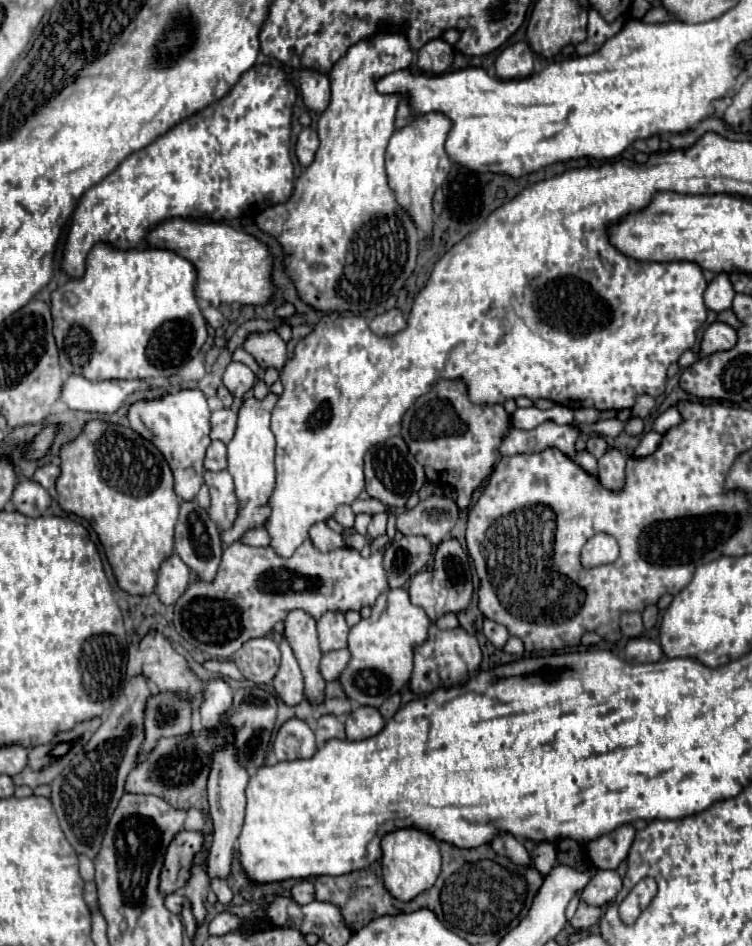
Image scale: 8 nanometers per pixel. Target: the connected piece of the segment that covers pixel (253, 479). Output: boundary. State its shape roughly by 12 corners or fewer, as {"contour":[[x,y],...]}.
{"contour":[[277,395],[247,399],[227,445],[239,513],[223,547],[271,515]]}

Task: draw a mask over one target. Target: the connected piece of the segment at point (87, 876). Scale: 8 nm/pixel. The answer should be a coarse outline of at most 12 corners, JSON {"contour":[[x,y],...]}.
{"contour":[[79,855],[79,873],[83,881],[93,879],[93,861]]}

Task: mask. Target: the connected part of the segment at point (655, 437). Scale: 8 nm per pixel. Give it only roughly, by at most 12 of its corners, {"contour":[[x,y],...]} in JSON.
{"contour":[[655,431],[643,435],[635,457],[655,453],[661,435]]}

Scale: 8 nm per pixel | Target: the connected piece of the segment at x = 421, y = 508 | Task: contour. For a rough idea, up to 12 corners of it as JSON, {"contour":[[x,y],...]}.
{"contour":[[431,495],[397,515],[403,535],[439,545],[457,521],[457,503]]}

